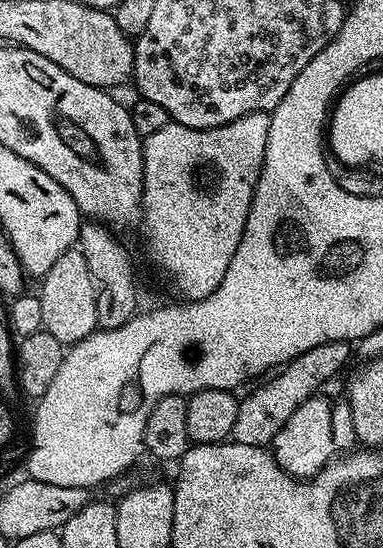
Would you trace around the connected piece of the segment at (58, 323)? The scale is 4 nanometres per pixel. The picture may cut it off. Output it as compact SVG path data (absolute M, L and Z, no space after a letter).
M81 248L64 251L56 263L40 278L42 290L37 290L40 308L44 314L43 330L51 333L63 347L74 345L92 335L98 329L96 319L96 287L92 271L88 271L88 259L84 259Z

